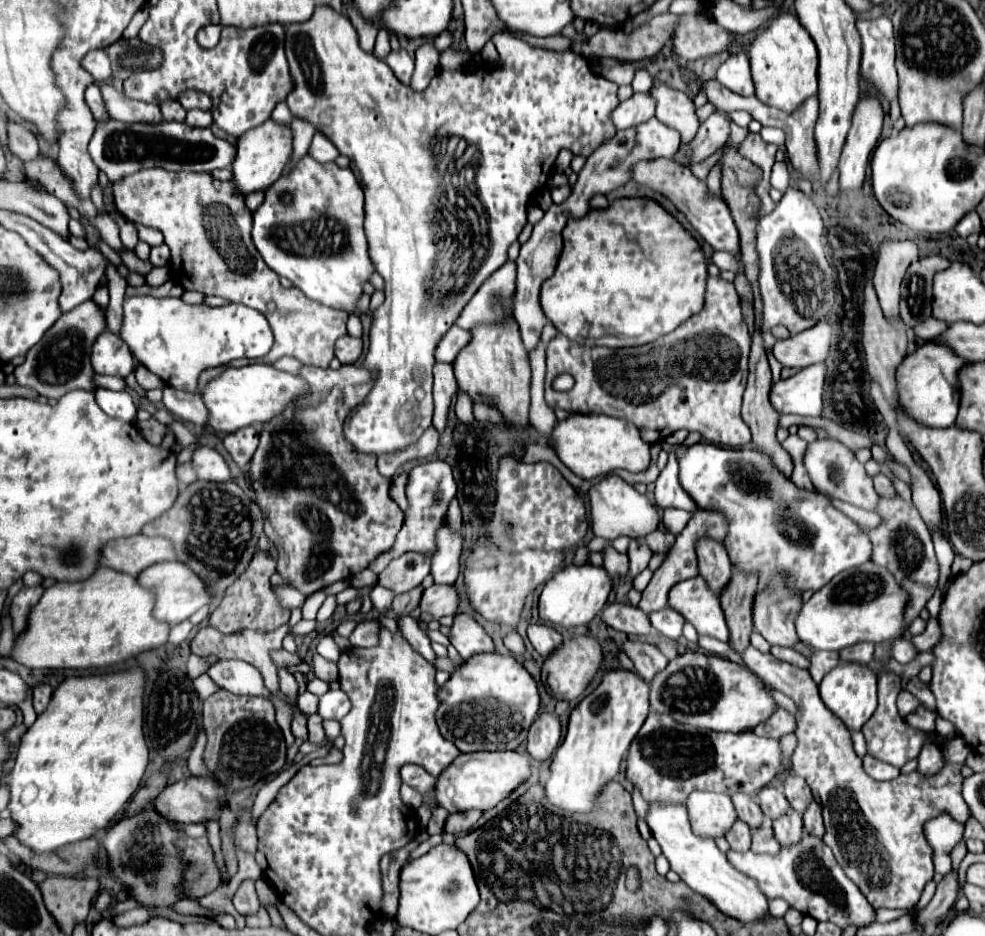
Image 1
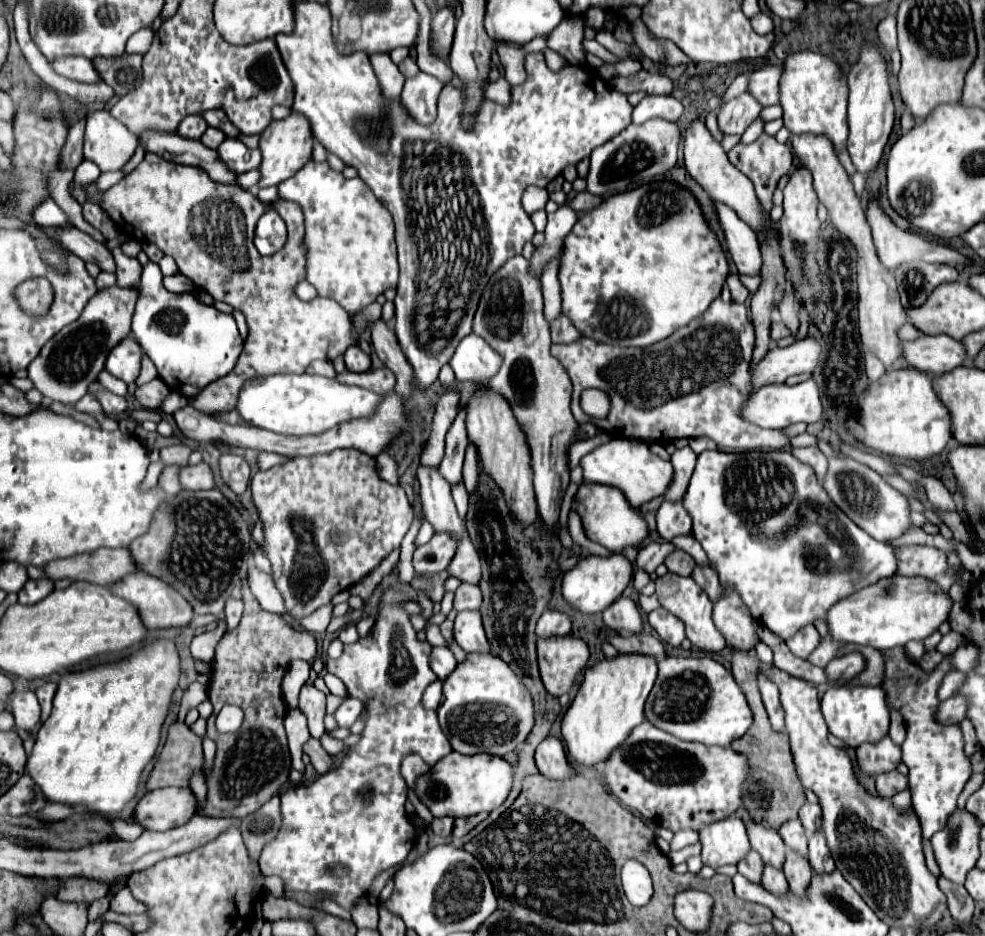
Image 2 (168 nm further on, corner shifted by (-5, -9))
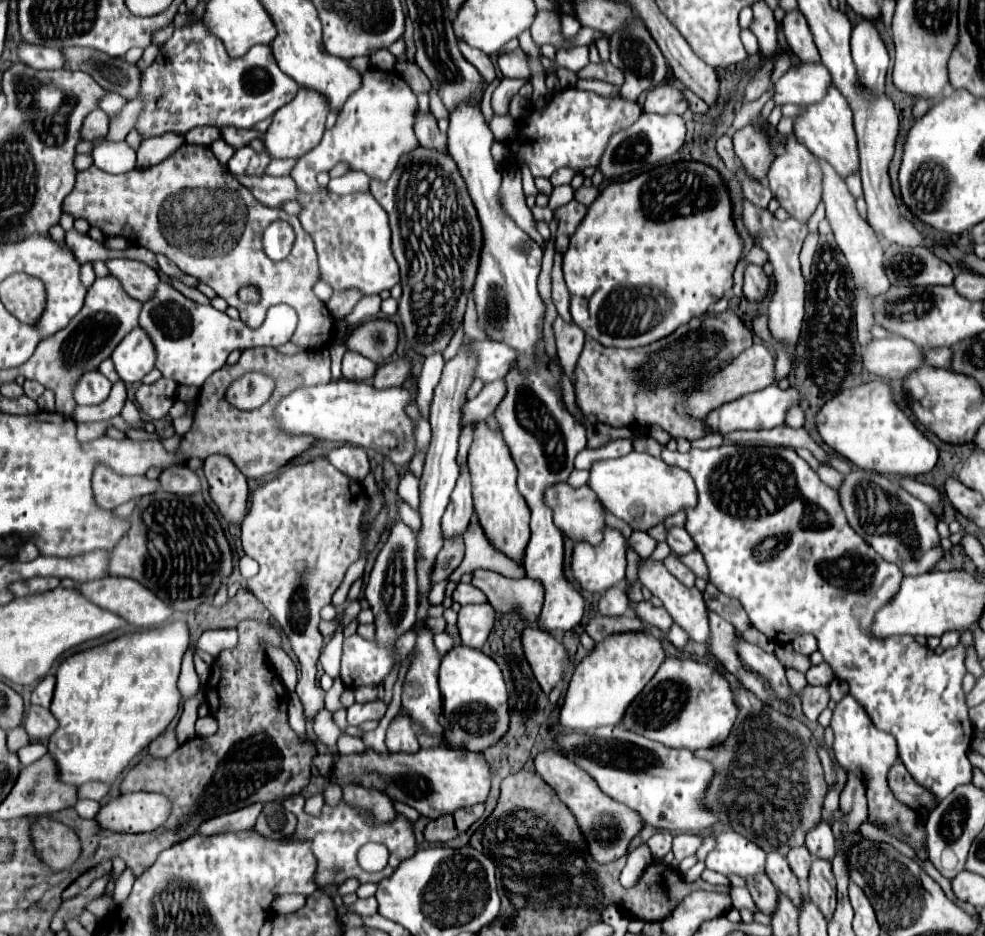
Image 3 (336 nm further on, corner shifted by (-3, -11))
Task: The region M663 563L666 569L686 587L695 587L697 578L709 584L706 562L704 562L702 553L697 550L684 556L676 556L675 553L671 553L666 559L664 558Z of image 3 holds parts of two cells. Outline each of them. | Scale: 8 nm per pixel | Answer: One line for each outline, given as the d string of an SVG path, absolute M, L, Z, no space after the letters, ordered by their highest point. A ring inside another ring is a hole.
M694 550L692 553L679 556L679 560L682 561L683 565L686 565L687 568L691 569L697 578L700 578L709 584L709 572L707 572L707 565L706 562L704 562L702 553Z
M671 553L666 559L664 558L663 563L666 569L668 569L678 581L681 581L684 586L689 588L695 587L695 582L697 581L695 573L687 568L686 565L683 565L682 561L679 560L679 556L676 556L675 553Z

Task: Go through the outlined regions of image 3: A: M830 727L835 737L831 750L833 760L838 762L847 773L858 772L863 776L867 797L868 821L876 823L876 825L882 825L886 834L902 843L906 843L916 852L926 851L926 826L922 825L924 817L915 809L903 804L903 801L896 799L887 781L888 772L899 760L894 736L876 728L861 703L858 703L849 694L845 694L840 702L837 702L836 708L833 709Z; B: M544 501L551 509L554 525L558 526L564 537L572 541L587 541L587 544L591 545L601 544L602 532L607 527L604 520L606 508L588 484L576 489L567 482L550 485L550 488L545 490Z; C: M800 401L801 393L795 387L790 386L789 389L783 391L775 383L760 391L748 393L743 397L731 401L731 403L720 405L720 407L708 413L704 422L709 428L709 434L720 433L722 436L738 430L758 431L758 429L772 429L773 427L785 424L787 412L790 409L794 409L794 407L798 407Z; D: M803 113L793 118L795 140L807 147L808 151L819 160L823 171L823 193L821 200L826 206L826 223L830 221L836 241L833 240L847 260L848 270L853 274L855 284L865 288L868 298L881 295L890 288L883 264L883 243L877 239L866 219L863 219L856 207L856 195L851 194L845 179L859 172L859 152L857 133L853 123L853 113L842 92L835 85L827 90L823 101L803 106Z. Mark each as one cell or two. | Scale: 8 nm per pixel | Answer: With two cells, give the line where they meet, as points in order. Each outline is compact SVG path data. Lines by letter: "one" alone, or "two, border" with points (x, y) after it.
A: one
B: one
C: one
D: two, border (819, 160), (824, 160), (844, 179)

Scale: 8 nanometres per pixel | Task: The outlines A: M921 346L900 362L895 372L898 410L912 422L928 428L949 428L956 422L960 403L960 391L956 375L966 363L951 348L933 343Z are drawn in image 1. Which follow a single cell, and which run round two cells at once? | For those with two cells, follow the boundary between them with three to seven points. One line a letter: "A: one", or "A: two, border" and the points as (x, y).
A: one

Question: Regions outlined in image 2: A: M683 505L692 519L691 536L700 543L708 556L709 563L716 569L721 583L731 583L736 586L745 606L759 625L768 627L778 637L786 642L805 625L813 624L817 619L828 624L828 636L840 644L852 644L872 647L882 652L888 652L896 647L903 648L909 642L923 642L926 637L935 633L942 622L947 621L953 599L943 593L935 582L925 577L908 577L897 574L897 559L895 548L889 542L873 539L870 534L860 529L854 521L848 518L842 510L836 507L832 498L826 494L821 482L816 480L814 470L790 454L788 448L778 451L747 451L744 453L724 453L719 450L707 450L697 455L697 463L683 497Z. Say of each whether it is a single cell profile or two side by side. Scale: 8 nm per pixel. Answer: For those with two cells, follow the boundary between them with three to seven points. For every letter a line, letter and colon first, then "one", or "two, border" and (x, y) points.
A: two, border (896, 574), (879, 578), (872, 584), (863, 586), (840, 598), (825, 613), (825, 619)

